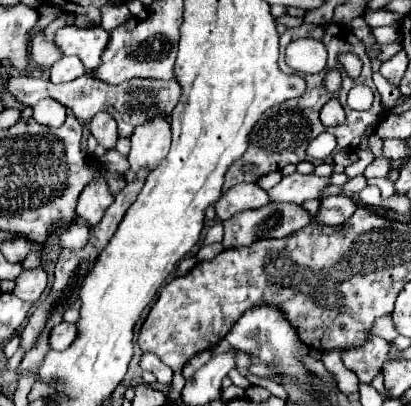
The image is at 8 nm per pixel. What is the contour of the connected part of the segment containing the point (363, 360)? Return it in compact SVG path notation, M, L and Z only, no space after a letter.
M370 336L362 348L352 348L352 352L342 352L342 362L352 370L360 382L370 384L378 372L378 350L390 350L390 342Z

